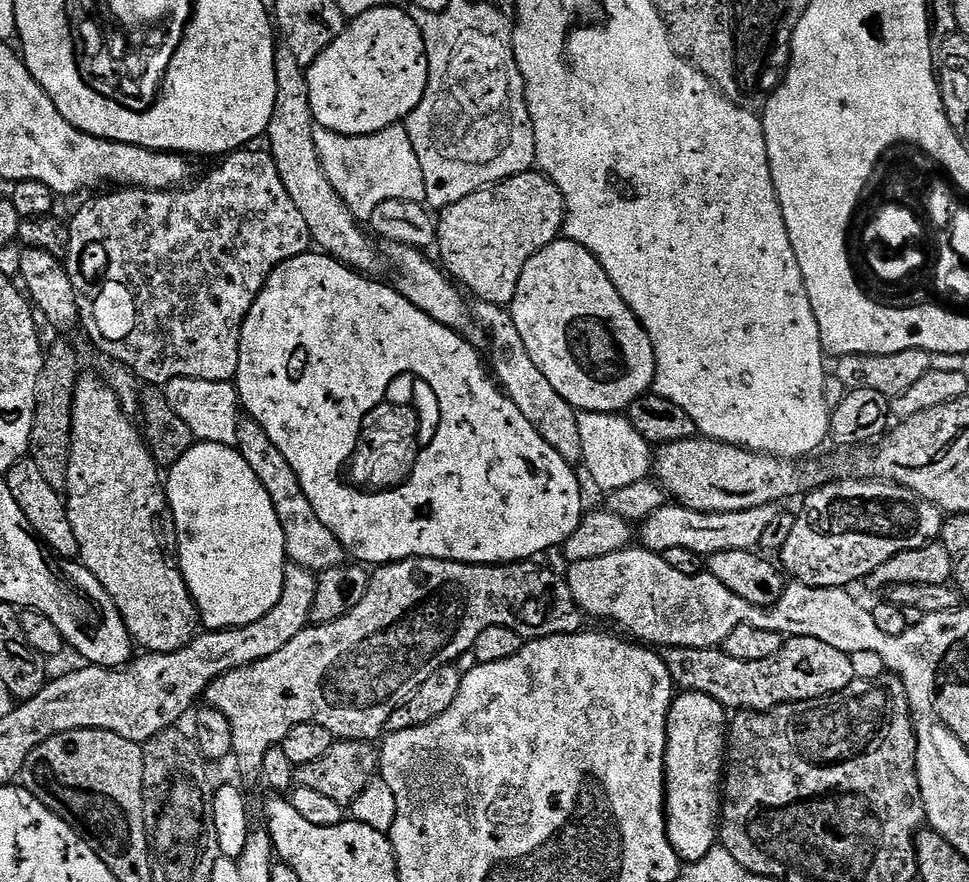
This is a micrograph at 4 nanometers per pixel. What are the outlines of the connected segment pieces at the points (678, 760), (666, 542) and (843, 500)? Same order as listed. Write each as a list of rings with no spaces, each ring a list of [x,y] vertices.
[[[684,690],[668,711],[668,745],[664,755],[664,821],[670,842],[685,865],[697,864],[718,844],[718,821],[722,816],[722,777],[726,771],[726,709],[701,692]]]
[[[665,502],[639,525],[638,540],[650,552],[672,554],[668,552],[681,548],[684,552],[693,552],[703,558],[711,558],[715,552],[722,550],[756,550],[761,547],[759,544],[776,520],[775,510],[771,504],[762,504],[733,512],[700,512],[686,508],[679,502]]]
[[[849,478],[825,484],[803,497],[804,509],[800,517],[792,524],[784,545],[780,548],[780,560],[783,571],[798,584],[809,584],[815,588],[843,588],[855,580],[867,581],[868,575],[882,562],[890,562],[894,554],[906,550],[926,548],[944,531],[945,513],[940,507],[923,500],[912,488],[895,484],[893,480],[866,480]]]

